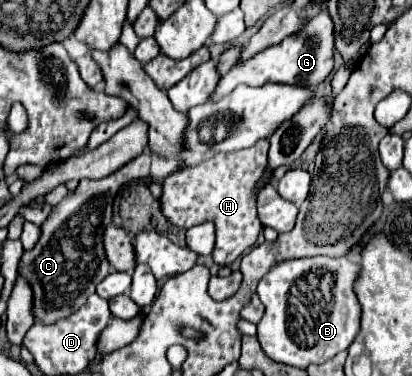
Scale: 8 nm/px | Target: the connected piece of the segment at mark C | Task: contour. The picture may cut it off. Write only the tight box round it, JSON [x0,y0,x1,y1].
[18,154,150,324]

